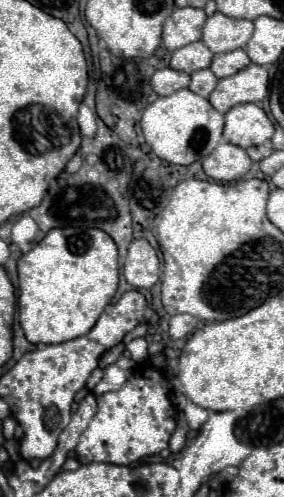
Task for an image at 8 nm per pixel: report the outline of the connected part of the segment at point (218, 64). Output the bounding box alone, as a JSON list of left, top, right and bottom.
[212,49,250,77]

